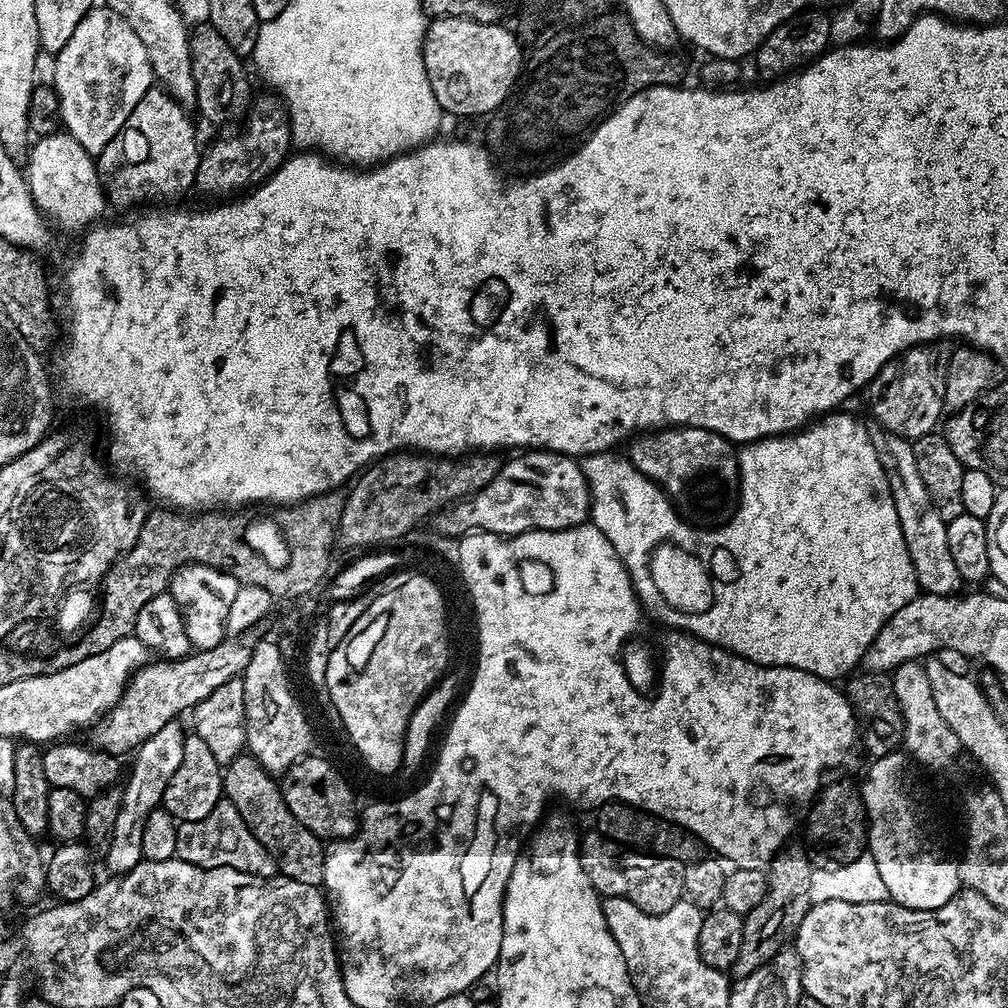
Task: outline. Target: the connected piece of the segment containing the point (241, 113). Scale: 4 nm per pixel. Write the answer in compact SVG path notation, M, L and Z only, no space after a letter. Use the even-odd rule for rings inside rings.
M203 26L191 33L190 58L196 83L195 107L212 124L224 124L227 120L239 121L247 116L248 109L254 103L252 84L248 81L248 72L244 69L245 61L226 43L226 38L218 34L211 26Z

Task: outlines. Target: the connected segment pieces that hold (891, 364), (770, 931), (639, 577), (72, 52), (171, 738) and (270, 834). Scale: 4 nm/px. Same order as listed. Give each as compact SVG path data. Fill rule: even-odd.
M917 346L908 348L886 362L882 370L872 379L866 395L872 399L872 416L885 432L893 432L914 441L937 427L940 415L946 412L946 374L948 361L936 346Z
M795 844L787 845L771 861L767 869L768 893L764 895L762 902L754 906L748 915L744 917L744 929L742 930L742 946L738 950L738 958L732 963L730 969L733 977L739 978L754 974L763 964L775 961L776 955L785 947L784 944L795 937L802 918L812 908L810 898L810 884L815 879L813 863L807 851Z
M833 410L791 434L765 436L763 440L743 445L738 452L738 503L726 522L709 527L712 528L709 532L704 528L691 528L676 513L677 505L660 485L639 472L631 460L623 455L615 456L616 454L615 451L609 450L583 457L584 477L589 490L592 491L590 520L598 530L602 530L602 534L606 534L610 546L618 550L618 558L622 558L630 574L632 589L636 591L643 611L647 615L649 612L658 623L665 624L665 629L687 632L689 636L697 636L699 640L723 648L725 652L738 654L755 664L768 664L771 668L797 668L819 676L822 680L836 682L839 681L839 676L847 677L853 671L851 668L855 664L857 667L863 661L866 650L872 645L878 630L882 630L885 622L898 614L898 610L902 610L906 602L918 595L914 566L910 562L910 550L906 550L906 538L902 538L898 510L894 510L894 498L890 494L882 462L878 462L878 450L874 450L872 445L872 432L864 429L854 417L847 416L844 410Z
M94 6L54 60L52 86L60 100L61 123L80 146L97 156L125 125L142 95L153 87L154 77L146 46L120 14Z
M173 722L154 734L145 744L141 745L131 757L132 773L128 776L128 785L123 785L118 822L114 822L114 842L108 847L106 859L113 877L119 878L124 873L134 870L144 859L142 854L142 830L146 826L146 818L154 809L161 807L164 791L174 778L174 770L182 766L182 748L184 746L185 729L179 728L179 723Z
M241 754L223 769L222 792L242 814L257 845L267 848L269 856L274 857L279 875L294 882L323 885L325 845L290 814L290 806L286 806L281 785L273 773L267 772L250 754Z

